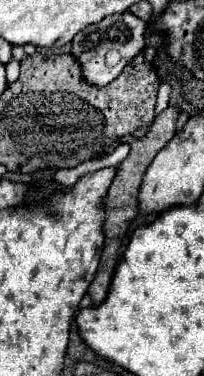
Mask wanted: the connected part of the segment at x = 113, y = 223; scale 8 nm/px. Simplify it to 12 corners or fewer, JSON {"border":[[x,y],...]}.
{"border":[[165,108],[143,138],[129,138],[105,198],[105,248],[89,286],[107,296],[127,230],[139,188],[155,154],[175,134],[179,110]]}

